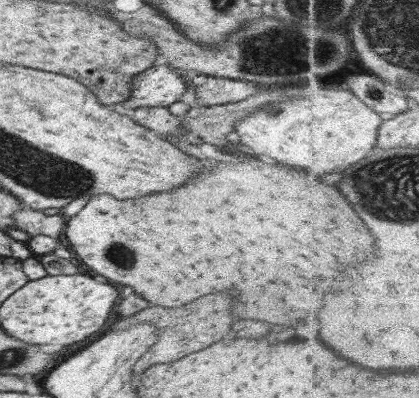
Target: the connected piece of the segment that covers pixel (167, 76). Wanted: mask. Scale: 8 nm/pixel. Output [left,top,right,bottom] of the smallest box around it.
[120,65,187,108]

